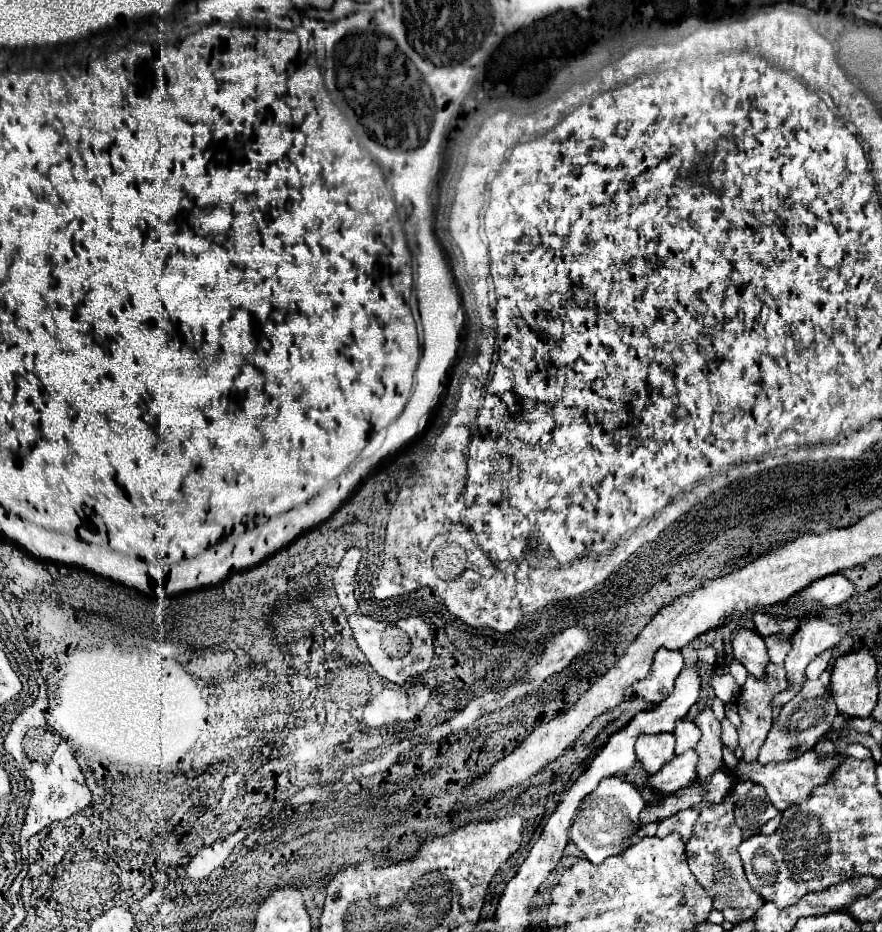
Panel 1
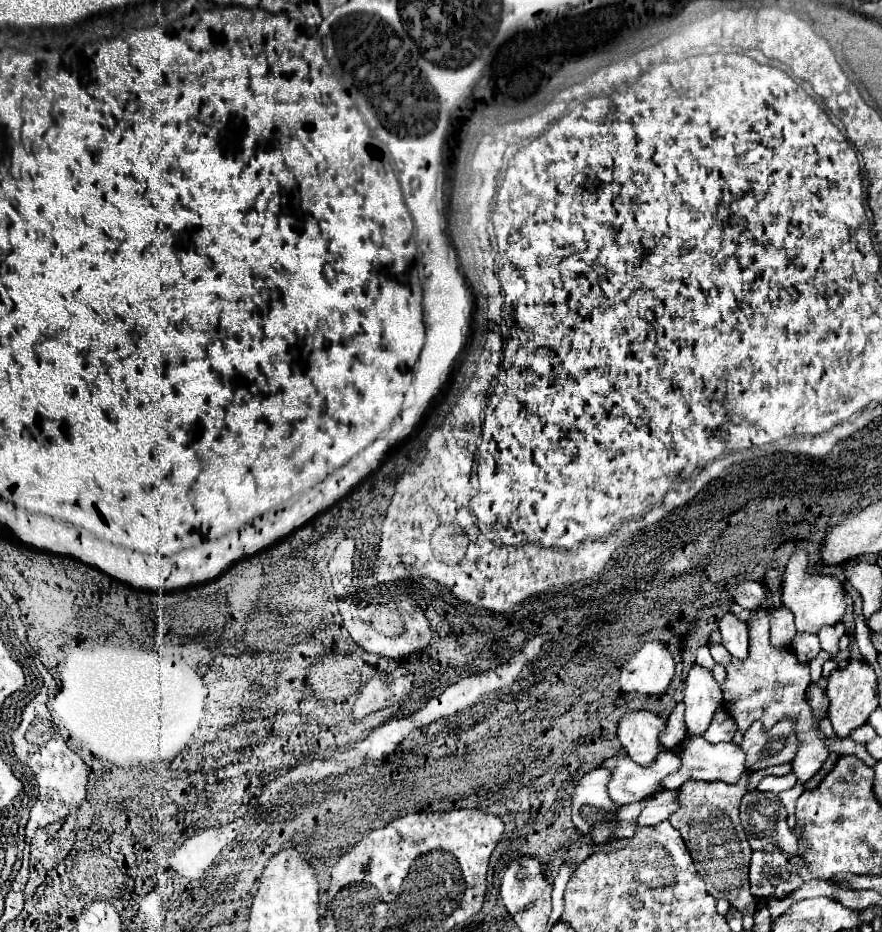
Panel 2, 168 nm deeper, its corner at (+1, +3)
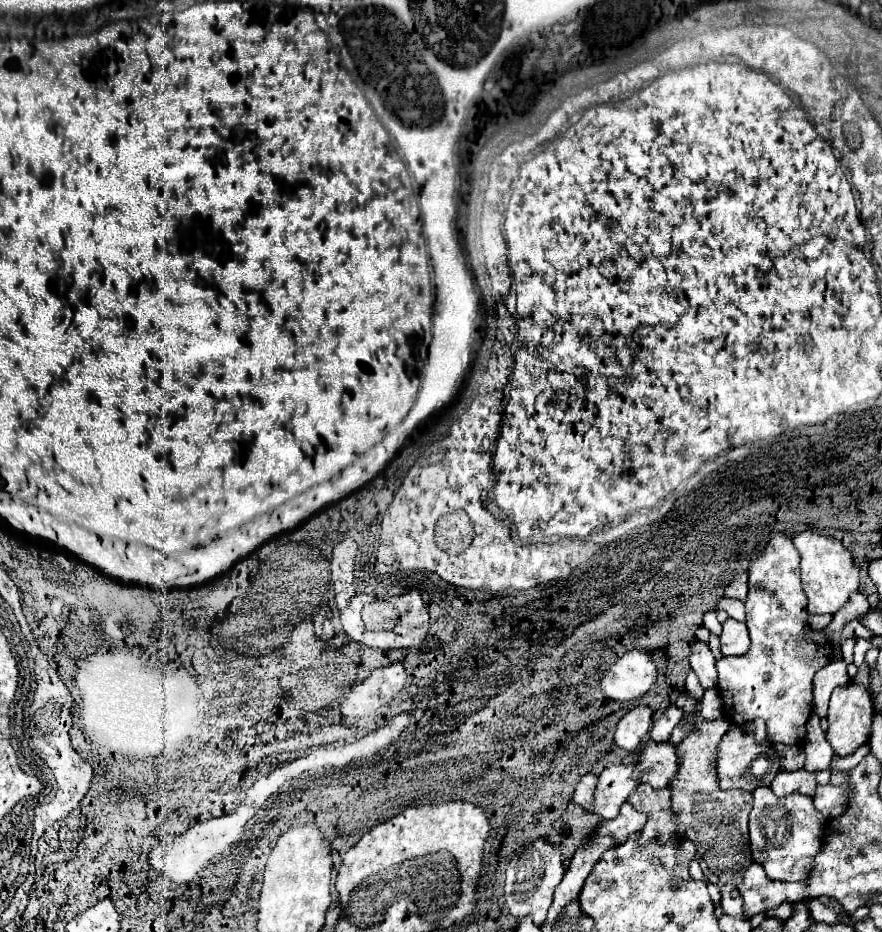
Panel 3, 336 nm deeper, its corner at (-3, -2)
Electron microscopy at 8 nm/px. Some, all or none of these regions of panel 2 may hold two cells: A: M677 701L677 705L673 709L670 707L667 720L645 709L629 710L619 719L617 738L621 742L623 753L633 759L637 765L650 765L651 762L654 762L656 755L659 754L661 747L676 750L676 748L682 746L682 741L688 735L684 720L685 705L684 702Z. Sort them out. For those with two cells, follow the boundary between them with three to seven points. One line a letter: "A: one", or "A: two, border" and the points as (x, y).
A: two, border (666, 720), (665, 728), (658, 739), (661, 746)

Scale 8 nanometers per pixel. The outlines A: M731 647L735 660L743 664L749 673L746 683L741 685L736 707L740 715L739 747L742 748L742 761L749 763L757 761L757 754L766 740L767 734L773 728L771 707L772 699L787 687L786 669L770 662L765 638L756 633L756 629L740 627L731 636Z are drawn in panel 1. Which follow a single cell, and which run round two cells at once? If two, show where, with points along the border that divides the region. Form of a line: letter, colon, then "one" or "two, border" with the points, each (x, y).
A: two, border (771, 663), (765, 668), (763, 678), (758, 678), (751, 673), (749, 674)

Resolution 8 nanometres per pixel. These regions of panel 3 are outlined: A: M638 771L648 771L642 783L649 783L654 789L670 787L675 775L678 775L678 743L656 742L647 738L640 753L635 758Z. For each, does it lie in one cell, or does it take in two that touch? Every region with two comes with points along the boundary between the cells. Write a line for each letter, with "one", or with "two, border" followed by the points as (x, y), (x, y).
A: one

